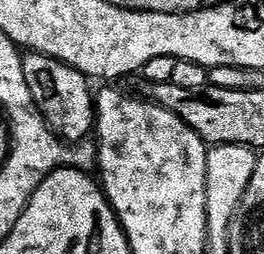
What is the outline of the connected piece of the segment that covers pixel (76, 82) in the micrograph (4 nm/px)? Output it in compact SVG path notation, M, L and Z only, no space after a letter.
M38 52L22 55L21 65L23 78L27 78L27 90L31 90L33 105L41 113L50 130L60 140L70 145L88 141L94 131L97 115L95 88L89 85L92 84L90 77L55 58Z

